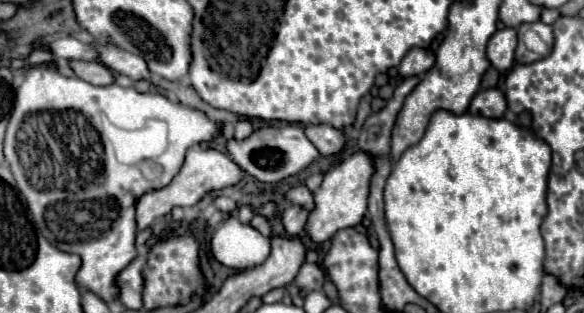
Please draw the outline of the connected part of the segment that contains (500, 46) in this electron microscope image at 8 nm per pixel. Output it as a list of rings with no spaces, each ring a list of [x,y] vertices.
[[[515,29],[497,31],[487,43],[489,63],[501,73],[509,71],[515,65],[515,47],[517,47],[517,31]]]

